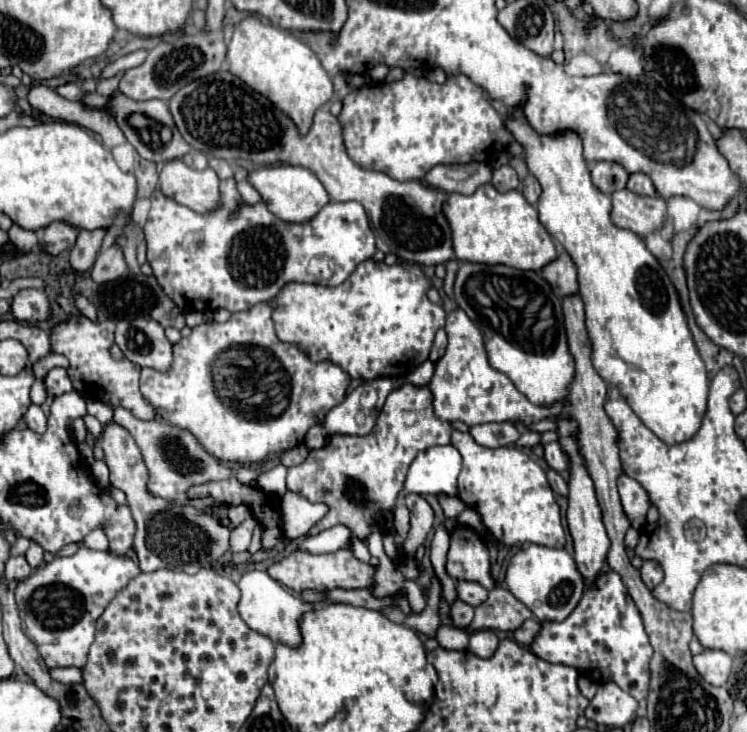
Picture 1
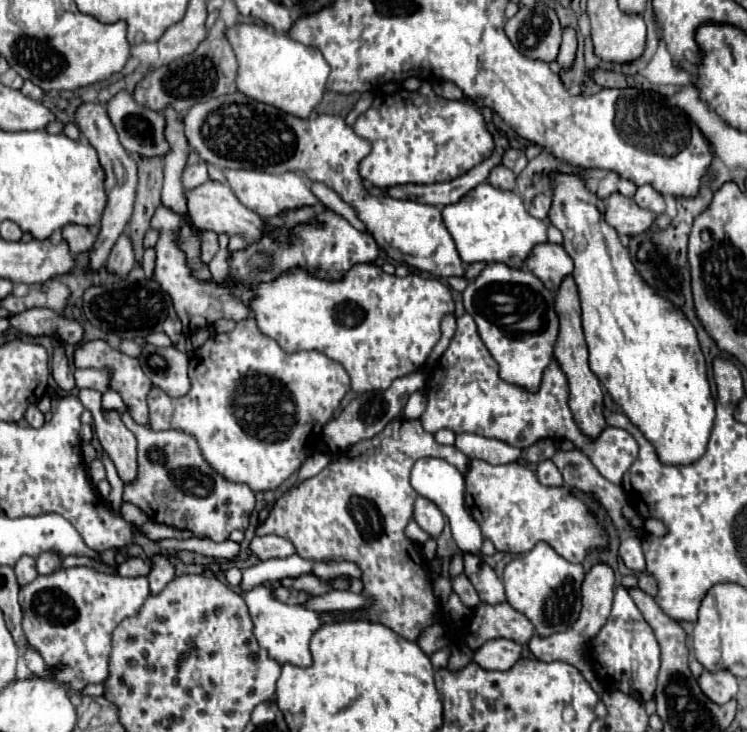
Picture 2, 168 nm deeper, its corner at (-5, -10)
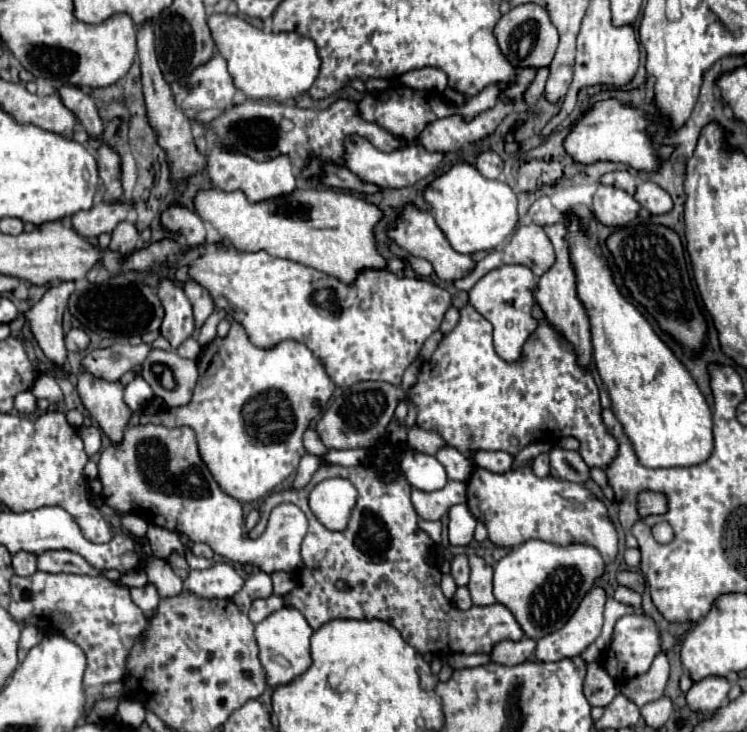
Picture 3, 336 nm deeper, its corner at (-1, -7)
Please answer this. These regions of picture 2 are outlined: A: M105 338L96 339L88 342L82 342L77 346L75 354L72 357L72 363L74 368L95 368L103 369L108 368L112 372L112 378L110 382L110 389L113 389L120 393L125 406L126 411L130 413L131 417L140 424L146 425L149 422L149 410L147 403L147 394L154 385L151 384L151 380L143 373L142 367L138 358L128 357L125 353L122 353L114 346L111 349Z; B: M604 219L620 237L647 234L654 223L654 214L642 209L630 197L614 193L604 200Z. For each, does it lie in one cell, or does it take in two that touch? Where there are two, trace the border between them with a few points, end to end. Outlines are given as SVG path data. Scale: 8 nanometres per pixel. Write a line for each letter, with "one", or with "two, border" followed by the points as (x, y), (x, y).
A: one
B: one

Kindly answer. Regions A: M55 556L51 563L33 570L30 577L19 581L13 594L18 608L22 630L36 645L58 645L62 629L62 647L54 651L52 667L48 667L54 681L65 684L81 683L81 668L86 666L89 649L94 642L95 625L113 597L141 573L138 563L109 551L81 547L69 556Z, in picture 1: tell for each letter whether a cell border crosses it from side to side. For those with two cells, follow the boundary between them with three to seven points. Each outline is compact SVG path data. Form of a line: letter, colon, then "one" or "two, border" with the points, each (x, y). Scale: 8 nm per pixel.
A: two, border (80, 668), (63, 666), (49, 670)

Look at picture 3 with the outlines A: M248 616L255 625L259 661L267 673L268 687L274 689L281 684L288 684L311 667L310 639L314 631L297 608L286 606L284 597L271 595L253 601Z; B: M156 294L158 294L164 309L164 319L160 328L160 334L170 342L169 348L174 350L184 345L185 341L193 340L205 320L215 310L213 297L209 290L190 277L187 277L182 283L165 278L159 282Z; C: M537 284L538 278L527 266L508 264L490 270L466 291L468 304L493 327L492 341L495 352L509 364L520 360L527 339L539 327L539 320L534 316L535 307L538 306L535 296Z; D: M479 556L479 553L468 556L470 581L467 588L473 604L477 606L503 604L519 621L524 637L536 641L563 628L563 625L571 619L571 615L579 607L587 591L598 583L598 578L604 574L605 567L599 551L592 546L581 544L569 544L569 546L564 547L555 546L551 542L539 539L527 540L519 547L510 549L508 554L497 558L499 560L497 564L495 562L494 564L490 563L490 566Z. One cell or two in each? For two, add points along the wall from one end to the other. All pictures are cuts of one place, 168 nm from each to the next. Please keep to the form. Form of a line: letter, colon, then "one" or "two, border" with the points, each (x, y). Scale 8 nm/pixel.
A: two, border (285, 604), (283, 607), (269, 613), (255, 625)
B: two, border (182, 283), (182, 289), (192, 307), (196, 332)
C: one
D: two, border (493, 564), (492, 594), (497, 602)

